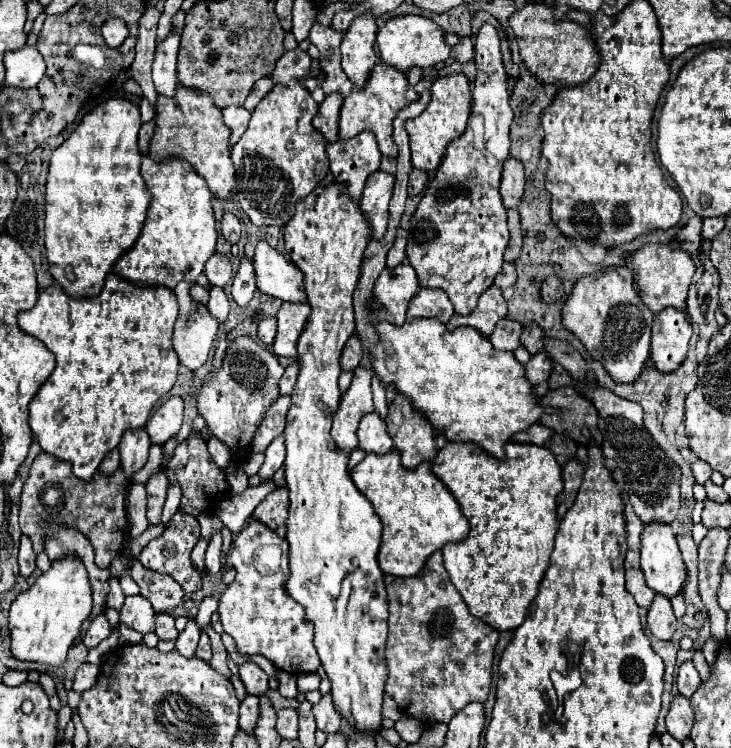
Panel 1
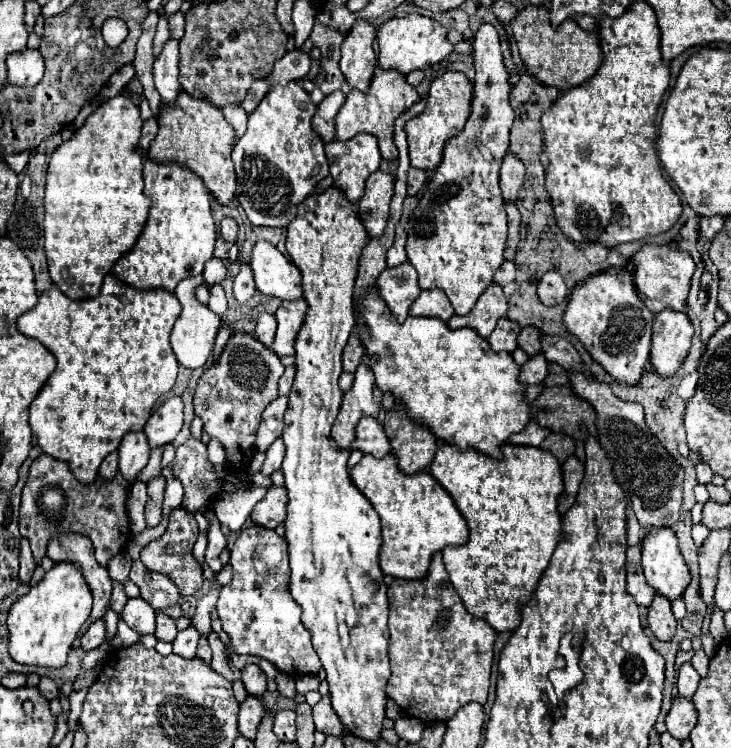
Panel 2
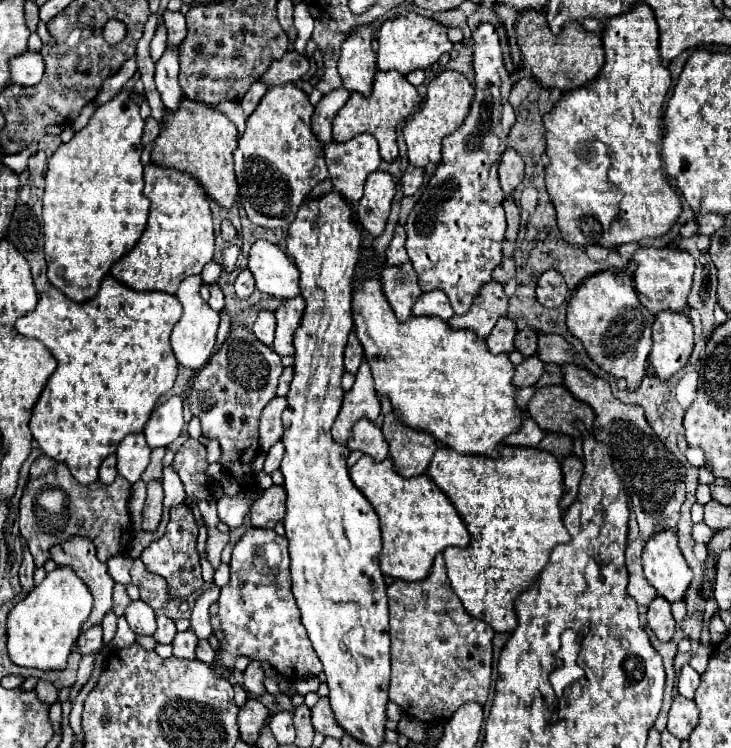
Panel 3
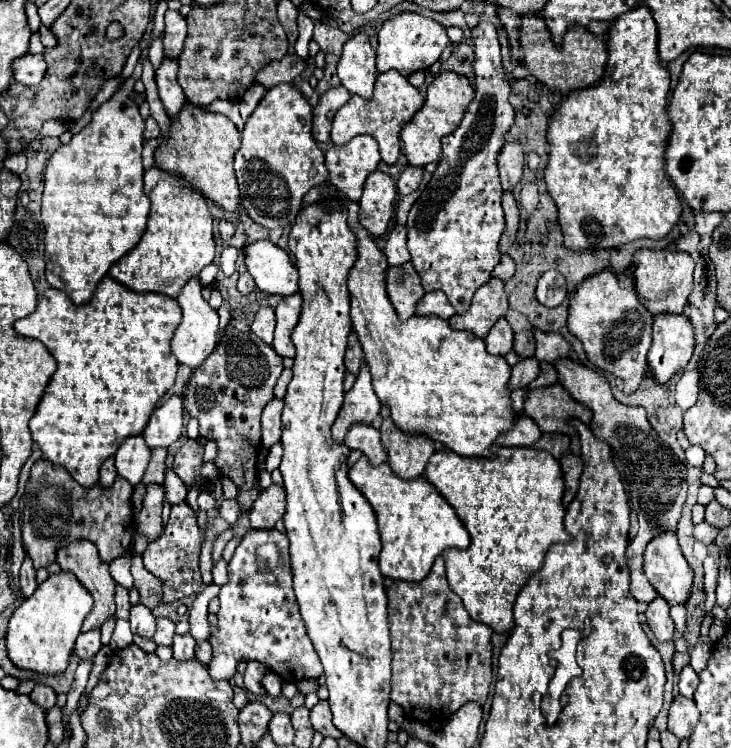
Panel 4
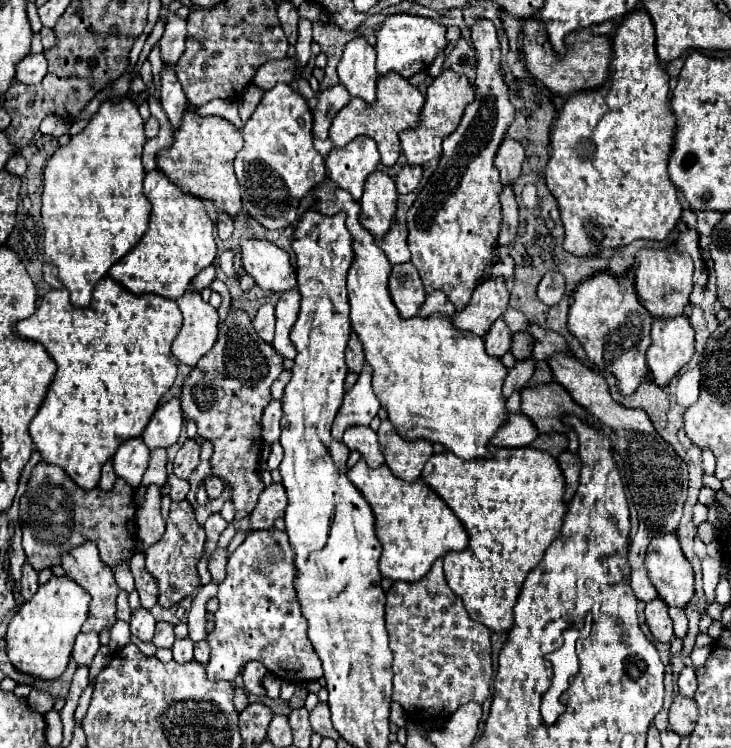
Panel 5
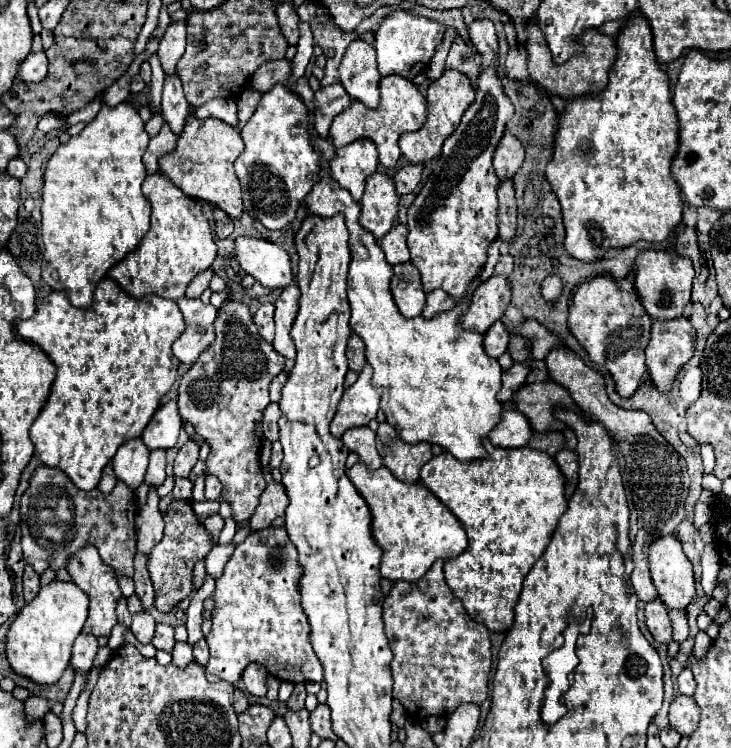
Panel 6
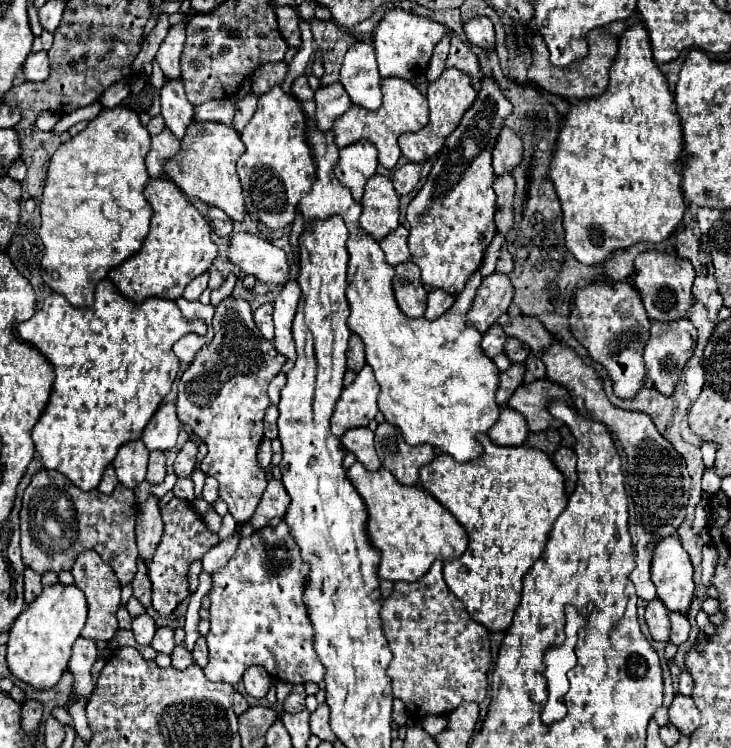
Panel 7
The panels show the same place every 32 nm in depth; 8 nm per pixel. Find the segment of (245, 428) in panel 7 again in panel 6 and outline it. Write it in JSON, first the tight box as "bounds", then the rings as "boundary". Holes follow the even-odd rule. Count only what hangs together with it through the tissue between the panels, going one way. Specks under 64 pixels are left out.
{"bounds":[178,300,284,522],"boundary":[[[230,300],[222,304],[218,310],[218,320],[216,320],[216,340],[212,342],[212,348],[196,360],[196,364],[184,374],[180,388],[178,388],[178,408],[180,416],[184,422],[192,422],[196,428],[196,434],[202,436],[210,446],[212,452],[206,460],[208,474],[216,476],[224,490],[222,496],[226,502],[232,504],[234,520],[242,522],[248,520],[258,504],[260,494],[266,488],[266,482],[262,478],[262,466],[258,462],[258,452],[262,448],[262,412],[270,404],[268,396],[268,386],[270,382],[284,370],[284,356],[280,356],[270,342],[260,338],[256,332],[254,320],[248,312],[248,306],[236,300]]]}

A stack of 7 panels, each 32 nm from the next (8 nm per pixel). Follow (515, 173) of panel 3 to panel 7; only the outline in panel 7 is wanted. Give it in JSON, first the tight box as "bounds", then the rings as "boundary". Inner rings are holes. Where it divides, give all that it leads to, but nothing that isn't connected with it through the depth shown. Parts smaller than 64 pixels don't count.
{"bounds":[492,128,522,176],"boundary":[[[504,128],[498,136],[498,142],[492,152],[494,172],[498,176],[502,176],[506,172],[512,174],[516,170],[516,166],[520,164],[520,160],[522,160],[522,140],[510,128]]]}

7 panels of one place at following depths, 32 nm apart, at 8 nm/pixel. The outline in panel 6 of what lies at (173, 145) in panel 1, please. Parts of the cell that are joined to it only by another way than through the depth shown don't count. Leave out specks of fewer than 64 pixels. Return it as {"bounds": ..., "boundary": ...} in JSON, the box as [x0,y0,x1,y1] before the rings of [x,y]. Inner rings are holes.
{"bounds":[160,114,244,218],"boundary":[[[190,114],[186,122],[188,124],[184,124],[184,130],[178,134],[176,148],[160,158],[160,172],[190,198],[206,200],[224,210],[230,218],[240,218],[244,206],[240,182],[234,174],[234,160],[244,150],[240,130],[218,118],[200,120],[194,114]]]}

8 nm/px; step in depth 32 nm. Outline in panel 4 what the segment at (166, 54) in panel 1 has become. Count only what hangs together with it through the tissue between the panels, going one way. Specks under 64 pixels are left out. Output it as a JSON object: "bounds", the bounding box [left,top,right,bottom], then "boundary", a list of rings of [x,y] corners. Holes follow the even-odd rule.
{"bounds":[156,56,186,118],"boundary":[[[164,56],[162,64],[156,70],[156,84],[160,92],[160,100],[168,112],[170,118],[174,118],[182,104],[186,102],[186,96],[178,84],[178,60],[172,56]]]}

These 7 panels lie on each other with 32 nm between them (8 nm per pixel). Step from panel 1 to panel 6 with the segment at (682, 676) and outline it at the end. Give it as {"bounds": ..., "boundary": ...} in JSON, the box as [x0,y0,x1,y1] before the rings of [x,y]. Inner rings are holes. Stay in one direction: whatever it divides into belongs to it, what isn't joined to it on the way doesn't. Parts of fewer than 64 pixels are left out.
{"bounds":[678,668,696,696],"boundary":[[[684,668],[682,674],[678,676],[678,688],[680,688],[680,694],[684,696],[692,696],[694,690],[696,690],[696,680],[694,680],[694,674],[690,668]]]}

